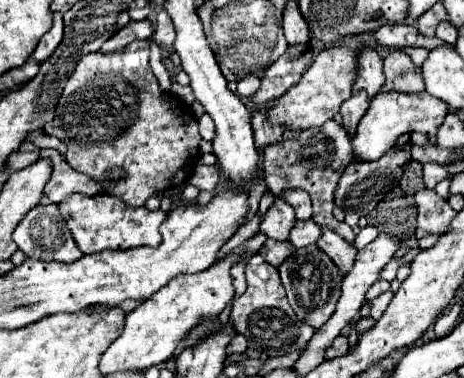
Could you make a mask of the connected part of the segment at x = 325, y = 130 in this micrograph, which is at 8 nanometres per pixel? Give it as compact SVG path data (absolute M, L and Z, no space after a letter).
M330 120L324 126L318 128L306 128L302 132L294 132L292 128L284 128L282 140L278 144L272 144L264 150L264 176L270 192L274 192L278 198L286 190L300 188L306 190L312 198L312 208L314 208L314 222L326 228L332 228L338 232L346 242L354 242L356 234L350 226L344 222L338 222L332 216L334 210L334 190L336 184L344 172L344 168L350 164L350 138L342 124Z

